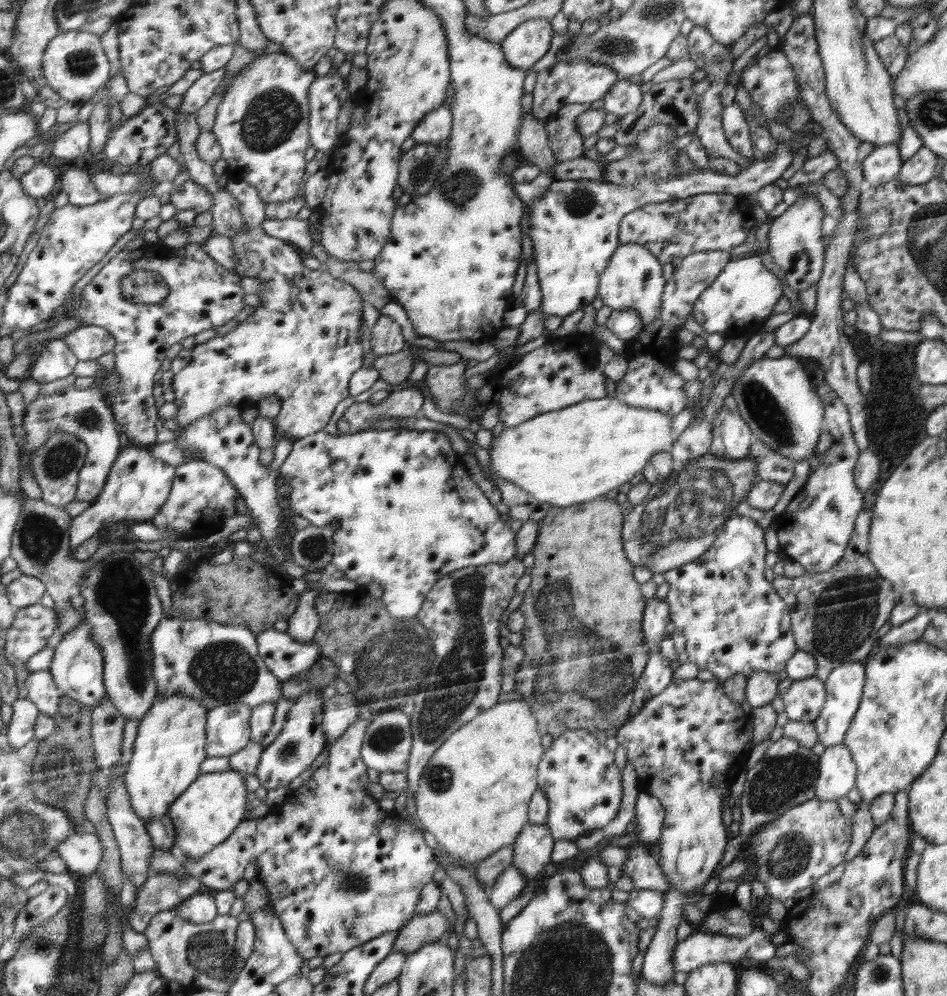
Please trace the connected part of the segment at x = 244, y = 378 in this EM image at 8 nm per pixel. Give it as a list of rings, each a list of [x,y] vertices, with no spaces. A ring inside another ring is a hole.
[[[246,181],[226,182],[230,191],[240,199],[246,220],[242,233],[234,237],[237,273],[262,282],[262,289],[258,292],[262,299],[260,305],[254,307],[252,314],[244,322],[240,322],[236,329],[223,337],[216,336],[194,347],[192,360],[173,380],[175,402],[180,406],[178,422],[180,426],[188,426],[202,416],[212,416],[224,406],[238,406],[242,410],[248,410],[264,399],[278,398],[282,405],[278,415],[273,418],[277,436],[302,439],[328,424],[336,404],[351,395],[348,394],[348,380],[364,364],[365,353],[360,334],[362,295],[351,284],[344,284],[343,280],[326,274],[326,270],[322,269],[320,274],[320,269],[311,270],[306,267],[295,246],[275,236],[268,236],[260,228],[265,219],[265,204],[254,186]]]

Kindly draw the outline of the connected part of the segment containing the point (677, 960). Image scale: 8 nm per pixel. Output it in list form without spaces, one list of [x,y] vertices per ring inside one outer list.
[[[761,928],[750,937],[730,937],[729,935],[694,932],[683,942],[678,942],[671,957],[674,974],[676,972],[690,973],[712,963],[739,963],[743,959],[767,962],[776,954],[776,946],[770,942],[768,934]]]

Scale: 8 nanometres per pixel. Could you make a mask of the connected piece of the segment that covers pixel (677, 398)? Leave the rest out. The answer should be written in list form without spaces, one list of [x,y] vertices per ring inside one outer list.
[[[707,251],[698,252],[682,258],[681,265],[675,267],[673,276],[666,282],[663,295],[663,308],[659,320],[643,326],[642,330],[626,341],[624,356],[627,358],[628,370],[620,382],[616,382],[615,397],[632,408],[644,408],[644,410],[656,410],[666,416],[676,416],[686,406],[686,396],[682,392],[684,379],[680,374],[672,370],[677,351],[676,331],[684,322],[684,318],[694,310],[699,296],[711,286],[718,278],[723,268],[730,260],[730,252]]]

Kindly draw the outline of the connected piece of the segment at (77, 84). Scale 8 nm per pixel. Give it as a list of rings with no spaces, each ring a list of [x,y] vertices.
[[[62,32],[48,48],[43,68],[48,83],[63,98],[80,105],[90,102],[112,78],[112,62],[104,50],[102,36],[94,32]]]

